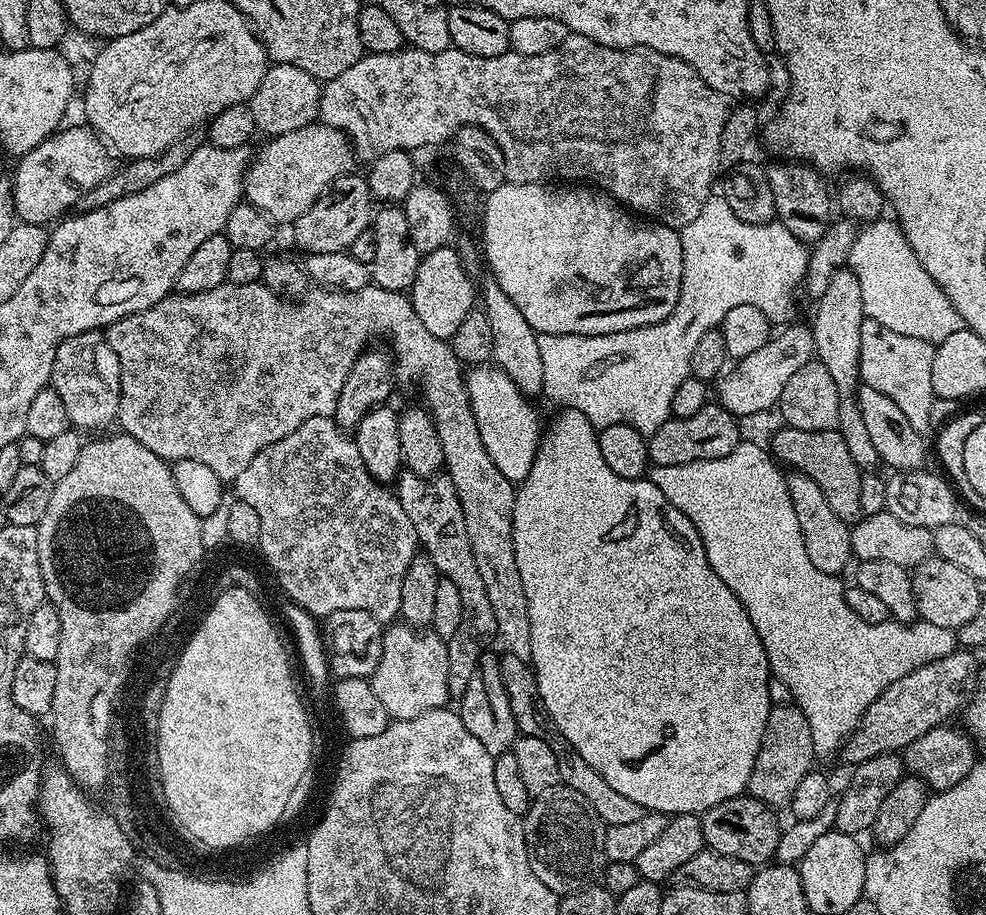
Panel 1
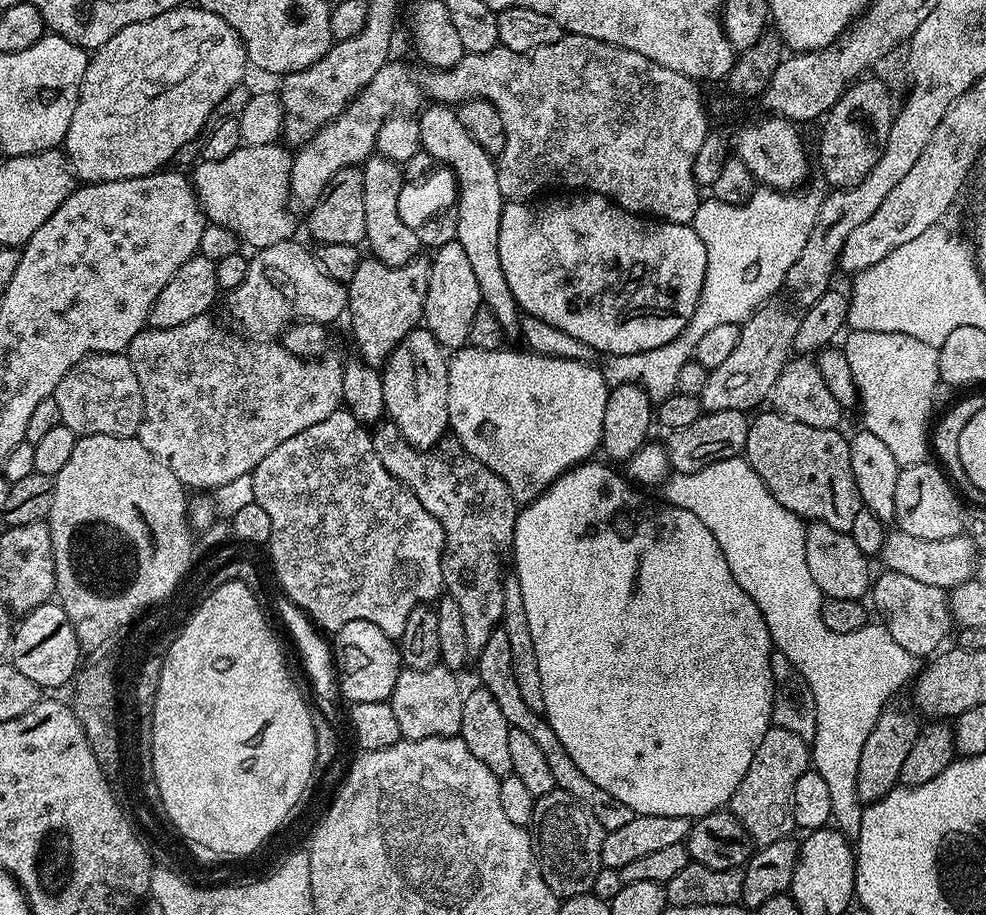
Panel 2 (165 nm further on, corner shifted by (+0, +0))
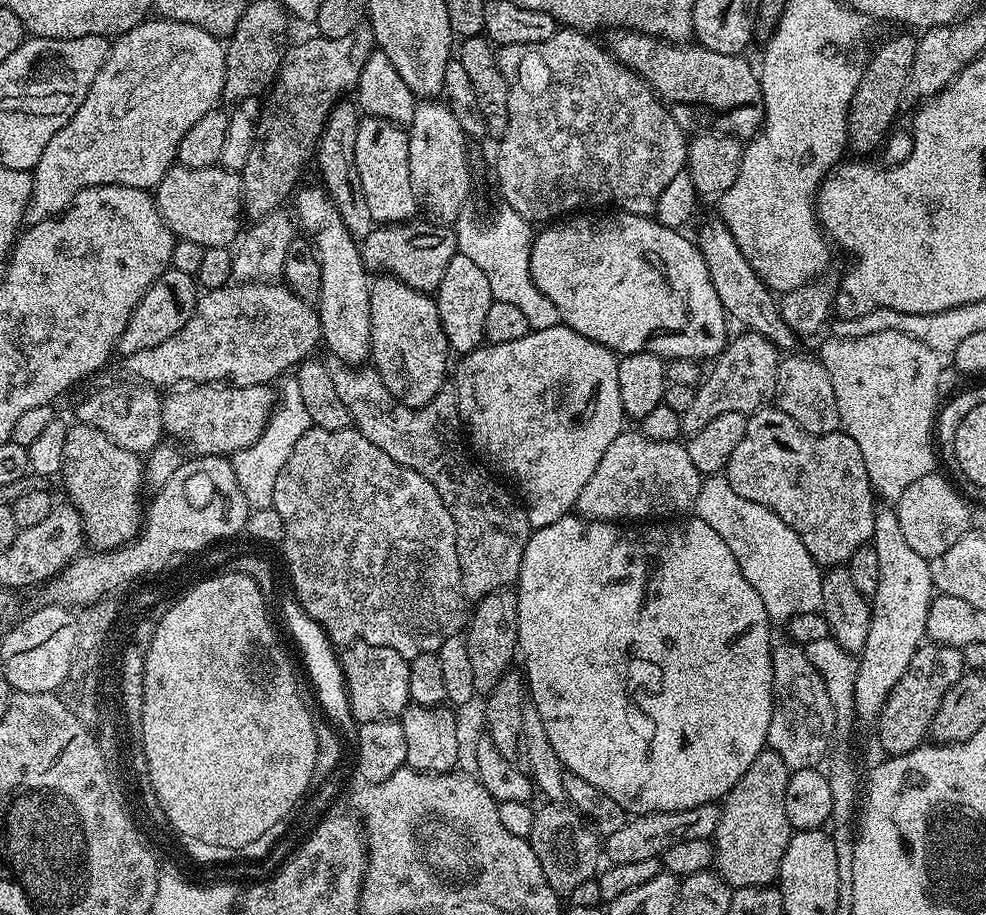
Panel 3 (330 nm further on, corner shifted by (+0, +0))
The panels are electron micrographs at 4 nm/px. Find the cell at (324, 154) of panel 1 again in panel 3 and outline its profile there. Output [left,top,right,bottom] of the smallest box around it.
[154,166,241,249]

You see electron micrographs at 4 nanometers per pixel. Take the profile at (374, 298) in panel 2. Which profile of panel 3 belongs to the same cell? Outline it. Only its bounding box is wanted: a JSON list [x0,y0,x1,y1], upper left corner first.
[359,219,458,294]

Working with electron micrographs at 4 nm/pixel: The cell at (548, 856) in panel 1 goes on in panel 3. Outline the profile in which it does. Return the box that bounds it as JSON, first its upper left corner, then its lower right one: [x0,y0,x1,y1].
[528,802,602,894]

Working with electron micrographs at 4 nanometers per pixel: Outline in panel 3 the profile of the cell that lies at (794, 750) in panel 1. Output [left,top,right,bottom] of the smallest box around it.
[714,751,794,889]

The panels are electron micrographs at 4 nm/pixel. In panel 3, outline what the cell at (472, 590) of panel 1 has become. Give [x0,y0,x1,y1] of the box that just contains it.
[327,358,530,602]

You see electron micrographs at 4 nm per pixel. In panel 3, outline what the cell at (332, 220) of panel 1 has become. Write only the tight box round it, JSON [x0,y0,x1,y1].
[314,103,374,238]

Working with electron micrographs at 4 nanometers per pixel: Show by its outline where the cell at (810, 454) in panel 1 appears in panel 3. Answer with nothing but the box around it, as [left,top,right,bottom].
[726,406,878,566]

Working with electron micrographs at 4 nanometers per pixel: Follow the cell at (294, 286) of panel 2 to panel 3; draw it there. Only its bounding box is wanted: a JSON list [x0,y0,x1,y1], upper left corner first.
[122,282,321,390]

